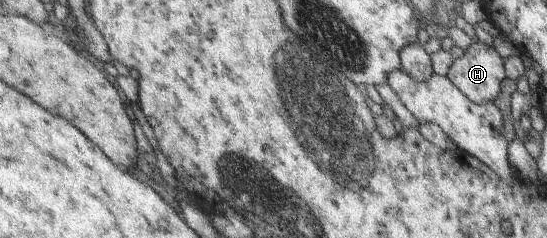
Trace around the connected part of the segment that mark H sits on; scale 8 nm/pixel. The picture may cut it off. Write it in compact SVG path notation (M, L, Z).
M477 42L451 63L446 77L470 101L481 104L498 95L504 72L504 61L494 53L494 48Z

